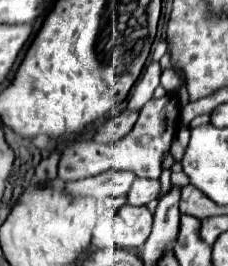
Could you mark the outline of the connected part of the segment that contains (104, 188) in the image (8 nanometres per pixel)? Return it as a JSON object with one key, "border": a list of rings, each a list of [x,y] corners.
{"border":[[[107,170],[95,178],[85,178],[79,182],[67,182],[63,186],[63,190],[71,196],[91,196],[91,198],[123,196],[129,192],[133,180],[135,180],[133,172]]]}

